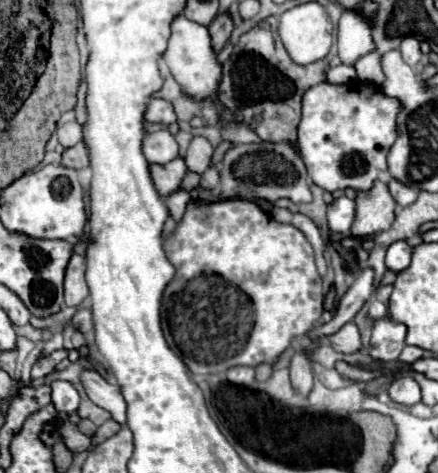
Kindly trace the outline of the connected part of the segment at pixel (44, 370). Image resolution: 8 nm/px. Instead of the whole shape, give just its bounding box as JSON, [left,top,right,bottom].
[32,349,68,379]

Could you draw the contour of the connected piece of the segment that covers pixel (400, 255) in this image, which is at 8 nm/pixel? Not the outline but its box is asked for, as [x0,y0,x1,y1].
[386,241,412,273]

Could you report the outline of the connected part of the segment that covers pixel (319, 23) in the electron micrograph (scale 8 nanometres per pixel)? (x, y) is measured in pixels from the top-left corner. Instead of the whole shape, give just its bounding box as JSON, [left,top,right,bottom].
[278,3,332,65]

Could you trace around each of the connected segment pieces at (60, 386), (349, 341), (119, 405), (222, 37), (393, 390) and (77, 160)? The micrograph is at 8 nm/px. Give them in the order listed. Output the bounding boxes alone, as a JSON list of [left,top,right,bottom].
[[50,381,80,413],[324,323,362,355],[80,369,126,423],[208,13,234,51],[388,377,420,405],[62,143,88,169]]

